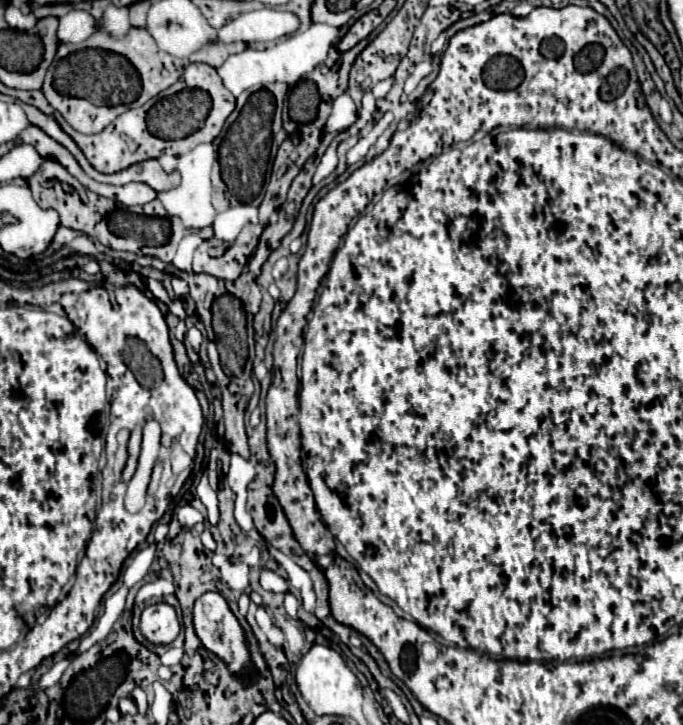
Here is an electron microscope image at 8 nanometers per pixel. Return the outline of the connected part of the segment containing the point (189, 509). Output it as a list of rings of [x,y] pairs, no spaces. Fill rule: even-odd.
[[[186,504],[177,509],[177,519],[181,523],[181,525],[192,528],[197,523],[204,522],[204,516],[197,511],[190,504]]]

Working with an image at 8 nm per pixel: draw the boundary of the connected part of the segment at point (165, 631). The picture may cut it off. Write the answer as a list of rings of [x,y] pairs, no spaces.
[[[165,602],[151,604],[143,610],[139,628],[143,636],[153,644],[171,644],[181,630],[175,608]]]

